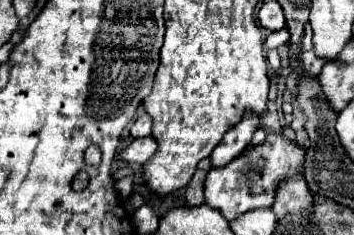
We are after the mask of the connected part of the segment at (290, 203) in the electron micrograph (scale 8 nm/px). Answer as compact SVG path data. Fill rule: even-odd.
M304 175L282 179L282 183L278 183L278 193L272 205L278 219L288 213L310 211L312 205L314 205L314 199L312 199L312 193L308 191Z

